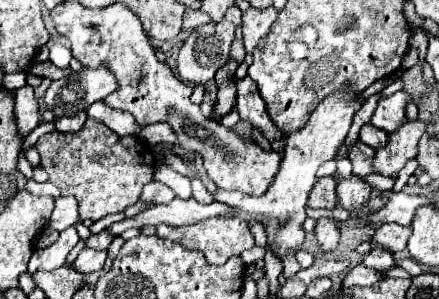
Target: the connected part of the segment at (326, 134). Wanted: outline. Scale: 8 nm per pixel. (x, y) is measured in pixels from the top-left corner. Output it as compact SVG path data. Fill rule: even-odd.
M334 93L332 97L326 97L316 111L310 115L308 123L286 137L286 149L284 149L284 159L280 163L280 169L272 181L272 185L268 187L268 191L260 197L248 197L240 191L222 191L218 189L218 193L214 195L214 199L232 205L234 209L238 207L238 211L246 217L266 217L266 219L276 219L278 221L278 233L270 245L270 251L278 257L284 259L288 255L294 255L300 245L304 243L304 229L302 223L306 219L306 201L308 195L312 191L312 187L316 185L316 171L322 163L330 161L336 157L338 147L342 145L342 141L348 135L350 123L354 113L360 109L360 101L356 101L356 93Z

